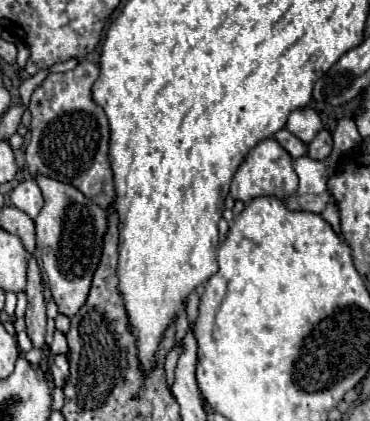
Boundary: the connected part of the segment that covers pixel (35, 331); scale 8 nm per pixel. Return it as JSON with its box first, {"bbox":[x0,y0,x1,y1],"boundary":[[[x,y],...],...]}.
{"bbox":[26,258,46,350],"boundary":[[[32,258],[28,262],[28,310],[26,310],[26,332],[32,340],[32,346],[36,350],[44,348],[44,334],[46,334],[46,306],[42,298],[42,276],[38,270],[36,260]]]}

